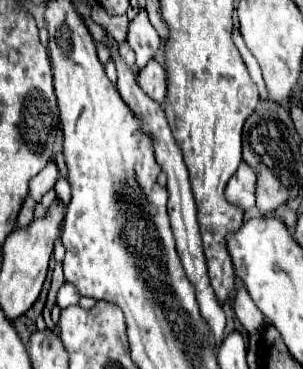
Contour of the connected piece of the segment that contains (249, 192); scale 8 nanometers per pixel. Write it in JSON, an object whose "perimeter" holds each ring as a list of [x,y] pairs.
{"perimeter":[[[240,162],[236,174],[226,184],[226,198],[234,206],[248,210],[254,206],[256,198],[254,194],[256,194],[256,174],[246,162]]]}

